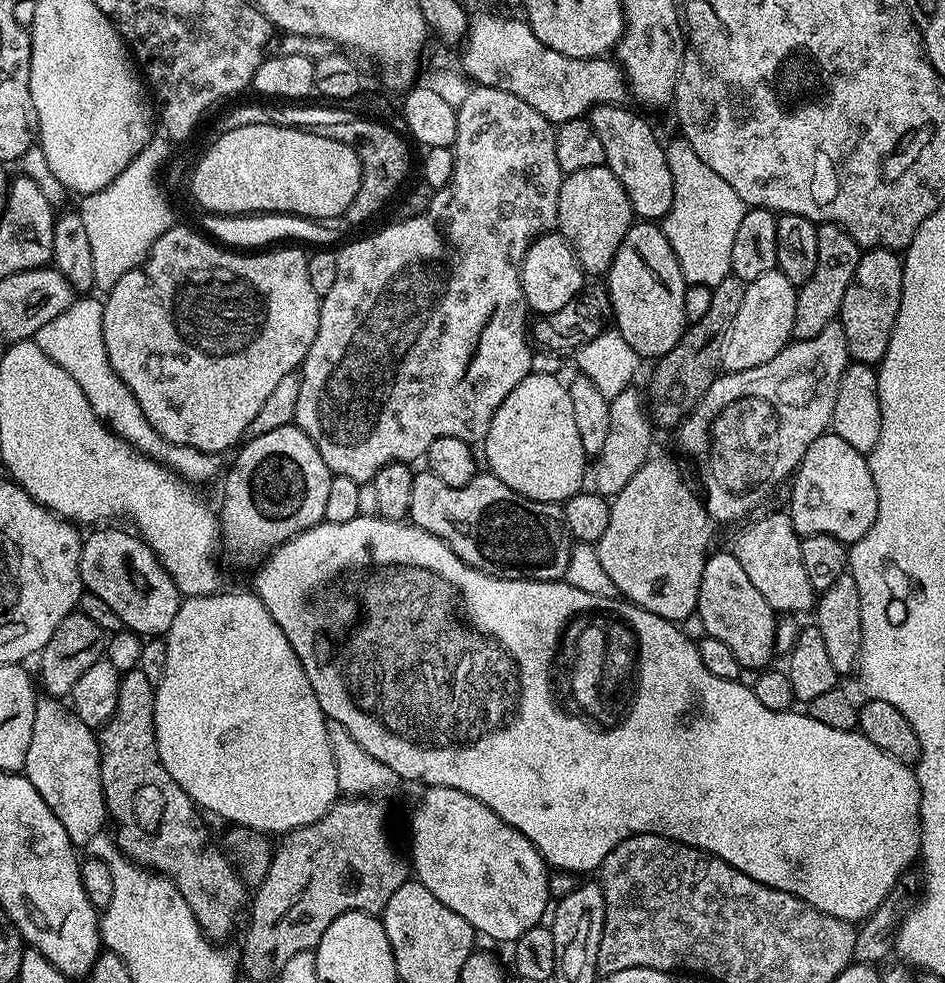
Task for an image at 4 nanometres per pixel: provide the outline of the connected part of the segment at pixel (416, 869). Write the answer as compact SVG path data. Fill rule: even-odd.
M438 786L437 788L425 787L423 792L424 797L417 802L416 809L412 812L412 862L410 860L410 868L415 879L419 880L422 886L426 886L426 890L430 890L430 894L434 894L434 898L438 898L438 902L442 902L442 906L450 906L450 910L454 910L454 914L462 914L462 918L466 918L466 922L470 922L472 929L481 937L489 936L492 940L515 942L522 934L526 934L526 930L537 927L543 921L540 919L543 918L544 911L546 911L546 916L550 908L548 891L550 872L538 849L522 833L514 830L514 826L502 822L502 818L498 818L498 814L494 814L494 810L490 810L485 804L478 802L478 798L470 798L470 794L462 794L462 790Z

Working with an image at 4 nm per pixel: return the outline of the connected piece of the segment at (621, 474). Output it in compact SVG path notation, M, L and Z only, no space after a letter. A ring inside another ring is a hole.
M629 386L622 390L613 400L608 402L610 406L610 430L606 434L606 442L602 450L594 457L593 466L590 468L590 484L595 491L605 498L611 498L619 494L622 486L638 474L638 470L650 459L648 452L652 448L652 428L654 421L646 407L646 396L636 386Z

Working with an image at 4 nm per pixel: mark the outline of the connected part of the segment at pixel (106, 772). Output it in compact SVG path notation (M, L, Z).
M139 670L123 673L120 677L120 701L116 712L98 732L104 805L108 807L111 823L116 823L114 843L133 864L168 877L182 894L182 898L186 898L186 906L190 906L205 936L213 942L224 942L220 940L231 934L232 927L236 924L236 915L246 908L244 877L237 865L224 857L225 849L220 849L212 841L212 836L204 825L205 817L198 811L196 803L189 798L186 790L182 790L182 786L178 786L178 782L174 782L174 778L170 778L170 774L166 774L166 766L162 766L162 758L156 745L155 701L156 689L150 678L146 678L146 674Z

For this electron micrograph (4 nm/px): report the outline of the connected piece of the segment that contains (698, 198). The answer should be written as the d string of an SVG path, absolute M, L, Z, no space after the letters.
M683 138L667 143L667 164L674 179L674 200L662 221L667 241L688 284L712 287L731 273L731 247L748 206Z

